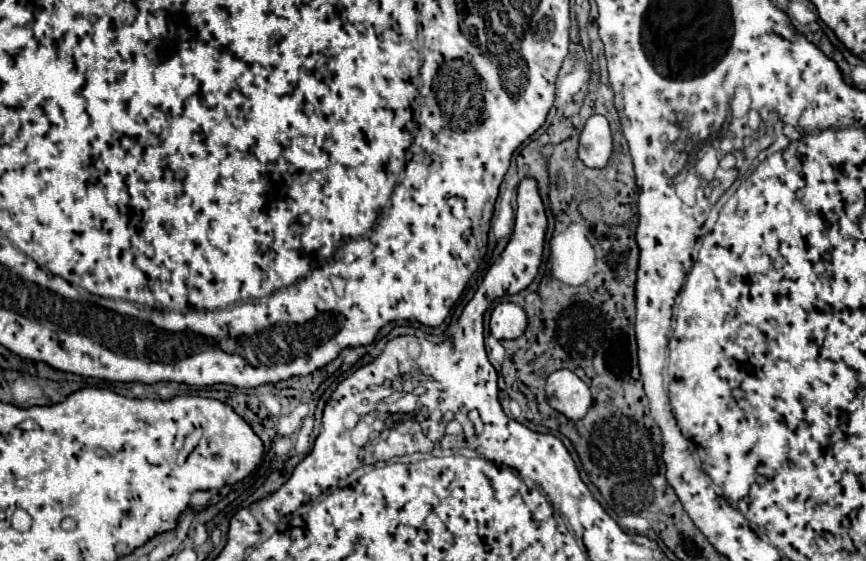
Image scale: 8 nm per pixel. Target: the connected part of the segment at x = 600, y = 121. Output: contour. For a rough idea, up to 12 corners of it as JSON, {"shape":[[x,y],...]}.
{"shape":[[604,116],[588,118],[578,158],[604,168],[612,154],[612,134]]}

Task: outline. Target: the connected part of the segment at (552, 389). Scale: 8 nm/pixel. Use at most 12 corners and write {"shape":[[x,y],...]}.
{"shape":[[570,370],[546,378],[548,404],[586,416],[590,388]]}

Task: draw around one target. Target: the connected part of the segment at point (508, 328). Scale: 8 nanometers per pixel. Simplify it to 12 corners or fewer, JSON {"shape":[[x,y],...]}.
{"shape":[[500,302],[490,314],[496,340],[518,338],[526,314],[512,302]]}

